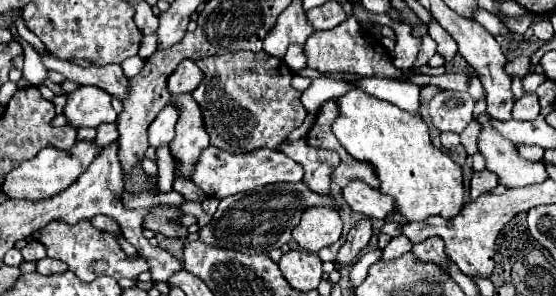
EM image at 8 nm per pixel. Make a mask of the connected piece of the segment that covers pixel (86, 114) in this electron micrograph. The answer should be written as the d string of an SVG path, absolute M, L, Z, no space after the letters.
M83 85L69 93L63 113L67 125L73 129L97 129L101 123L113 123L117 119L117 113L111 107L111 95L103 93L103 89L95 89L93 85Z

